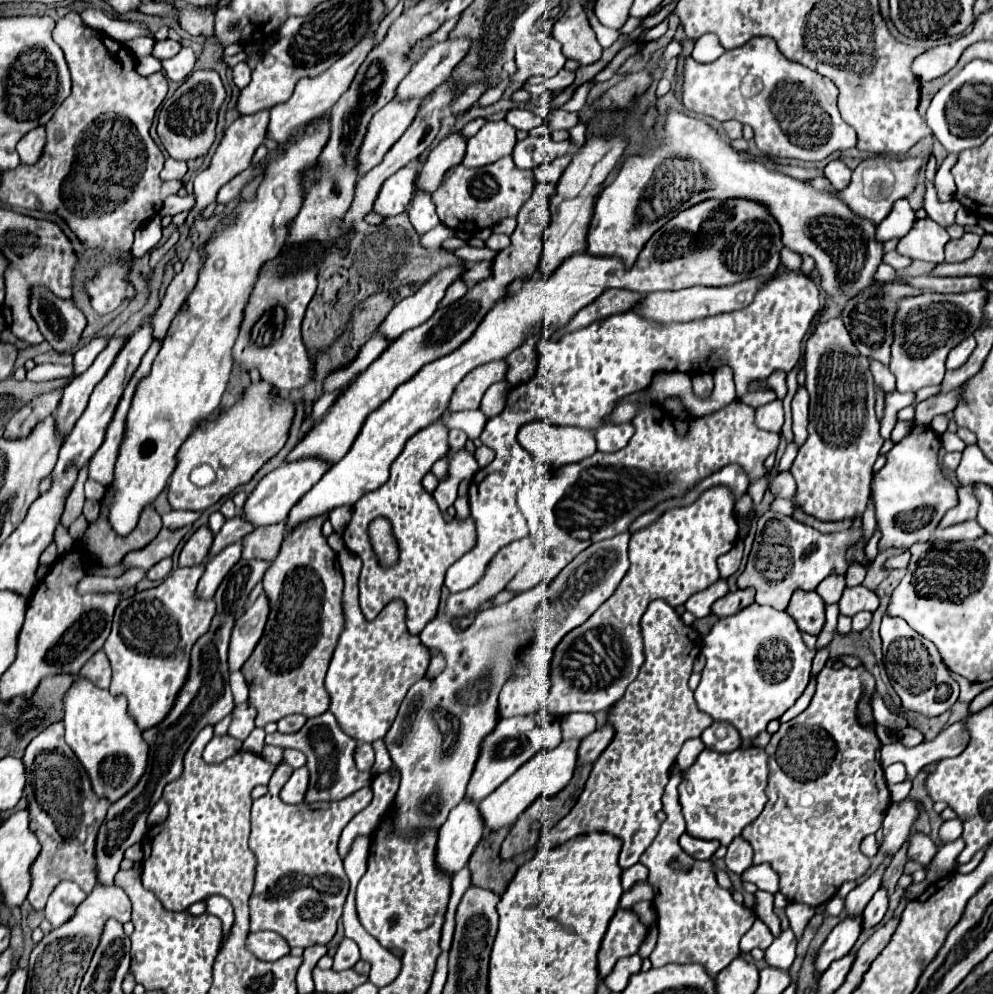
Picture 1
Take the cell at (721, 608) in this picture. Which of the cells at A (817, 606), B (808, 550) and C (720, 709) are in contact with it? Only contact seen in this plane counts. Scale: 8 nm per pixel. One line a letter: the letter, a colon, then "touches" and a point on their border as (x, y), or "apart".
A: apart
B: touches (750, 587)
C: touches (737, 612)

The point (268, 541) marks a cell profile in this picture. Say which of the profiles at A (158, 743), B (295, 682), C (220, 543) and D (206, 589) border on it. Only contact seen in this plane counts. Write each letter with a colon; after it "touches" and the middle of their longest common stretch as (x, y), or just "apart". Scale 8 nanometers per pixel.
A: touches (256, 558)
B: touches (280, 547)
C: touches (247, 534)
D: touches (241, 549)

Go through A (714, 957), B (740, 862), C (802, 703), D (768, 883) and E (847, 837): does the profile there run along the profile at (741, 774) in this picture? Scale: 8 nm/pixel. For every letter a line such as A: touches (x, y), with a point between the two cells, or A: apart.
A: touches (681, 804)
B: touches (734, 839)
C: apart
D: apart
E: touches (764, 792)

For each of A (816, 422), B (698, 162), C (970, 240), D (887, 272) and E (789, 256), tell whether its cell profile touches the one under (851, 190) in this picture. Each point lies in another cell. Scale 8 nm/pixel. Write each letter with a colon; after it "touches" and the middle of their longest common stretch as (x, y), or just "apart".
A: apart
B: touches (842, 202)
C: apart
D: apart
E: apart

